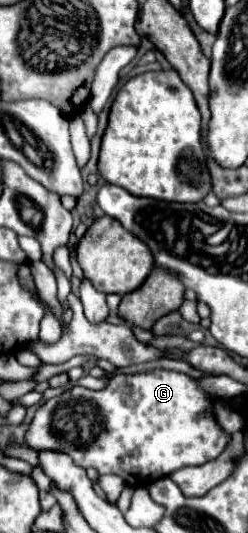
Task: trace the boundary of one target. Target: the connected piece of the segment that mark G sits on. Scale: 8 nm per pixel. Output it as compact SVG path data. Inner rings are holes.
M156 369L136 375L114 375L102 391L74 387L60 397L46 401L36 411L34 421L26 433L26 441L36 451L61 450L70 455L77 465L83 468L94 467L98 475L114 473L120 475L131 488L144 487L160 477L170 475L176 469L212 461L226 449L230 435L220 429L212 409L212 395L206 393L196 379L184 373Z

